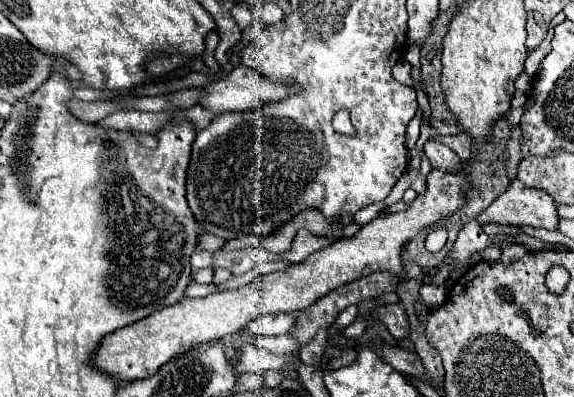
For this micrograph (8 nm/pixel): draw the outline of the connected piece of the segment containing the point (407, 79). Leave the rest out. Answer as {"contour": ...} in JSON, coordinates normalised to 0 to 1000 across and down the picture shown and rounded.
{"contour":[[[697,151],[697,156],[686,166],[686,176],[683,176],[683,186],[686,186],[686,196],[690,196],[693,207],[721,222],[721,202],[718,202],[714,181],[718,181],[718,166],[714,166],[707,151]]]}

